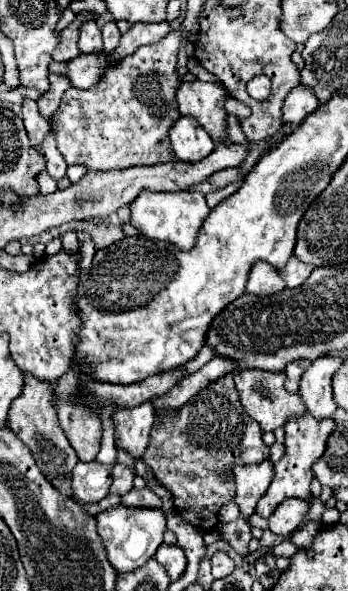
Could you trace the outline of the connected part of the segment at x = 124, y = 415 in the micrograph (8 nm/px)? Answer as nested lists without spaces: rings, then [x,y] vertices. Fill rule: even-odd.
[[[142,402],[134,408],[118,408],[114,412],[116,422],[116,446],[130,452],[130,456],[140,458],[148,446],[150,430],[154,424],[154,408],[150,402]]]

